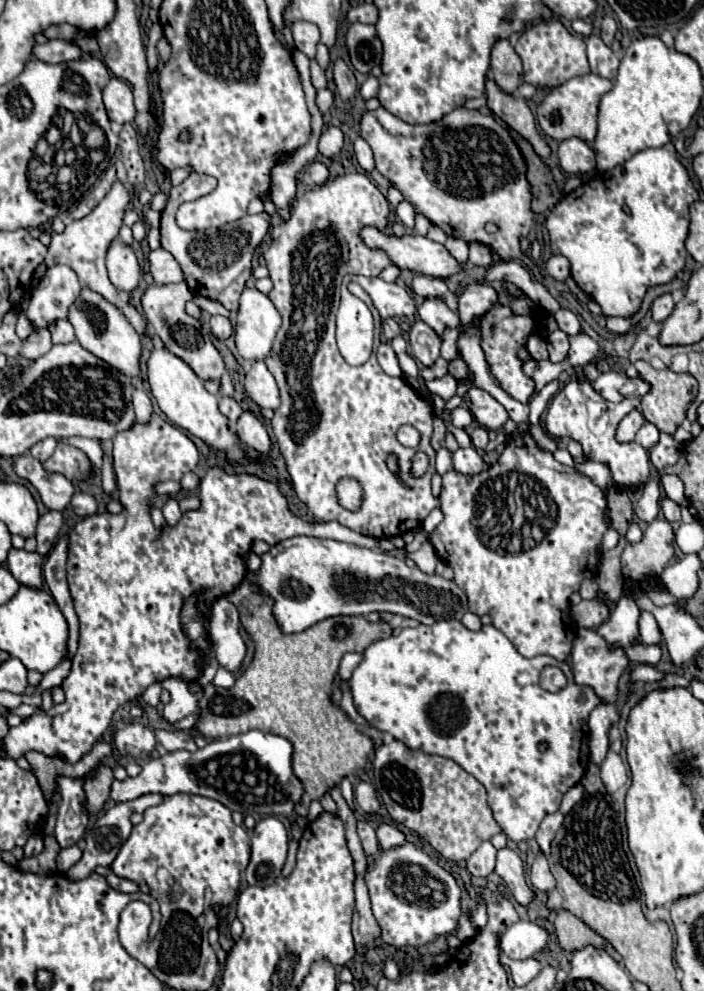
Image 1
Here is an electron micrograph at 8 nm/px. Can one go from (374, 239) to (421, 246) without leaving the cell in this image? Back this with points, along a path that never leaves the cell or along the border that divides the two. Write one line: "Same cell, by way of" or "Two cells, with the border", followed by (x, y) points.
Same cell, by way of (398, 246)

